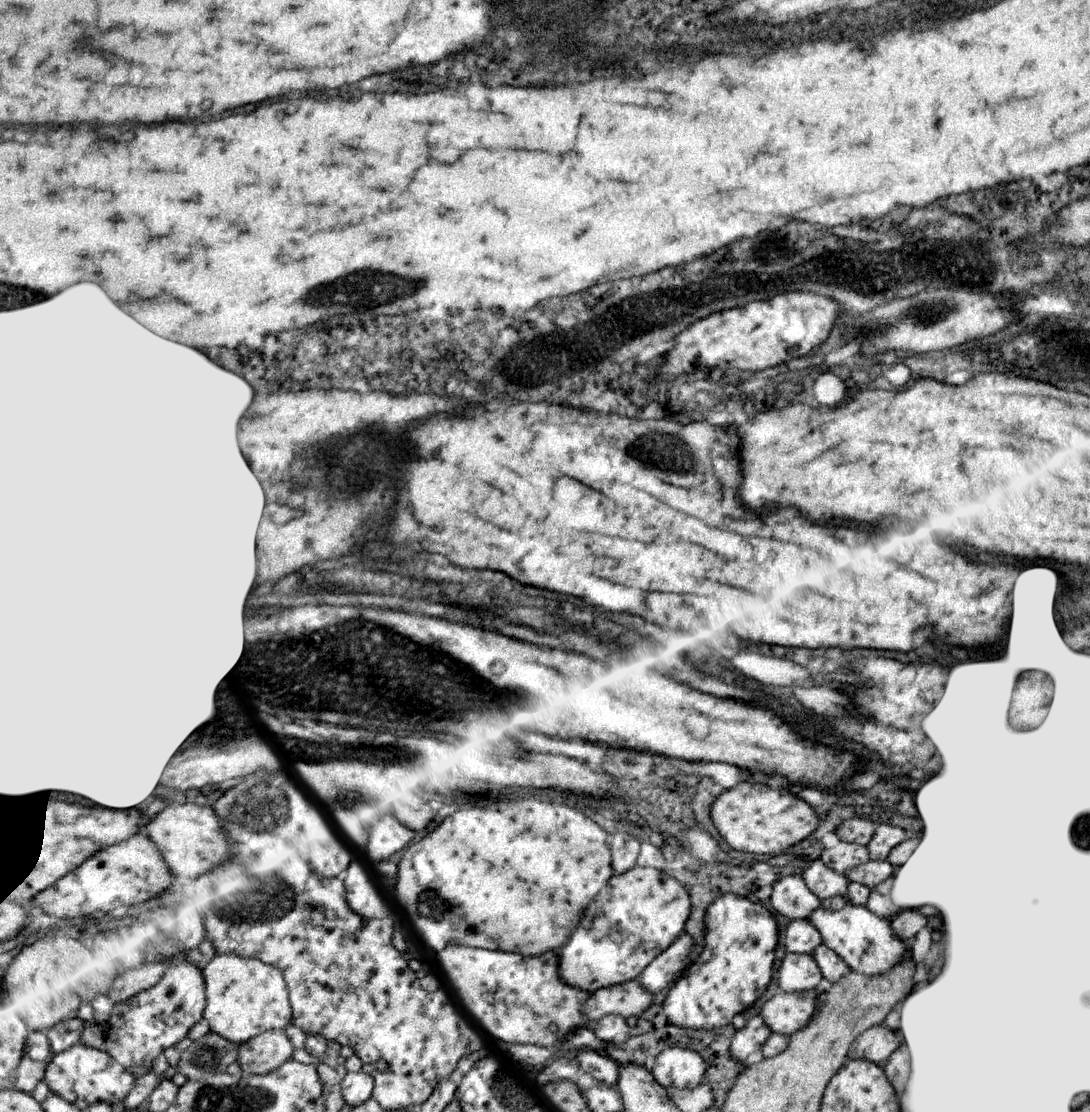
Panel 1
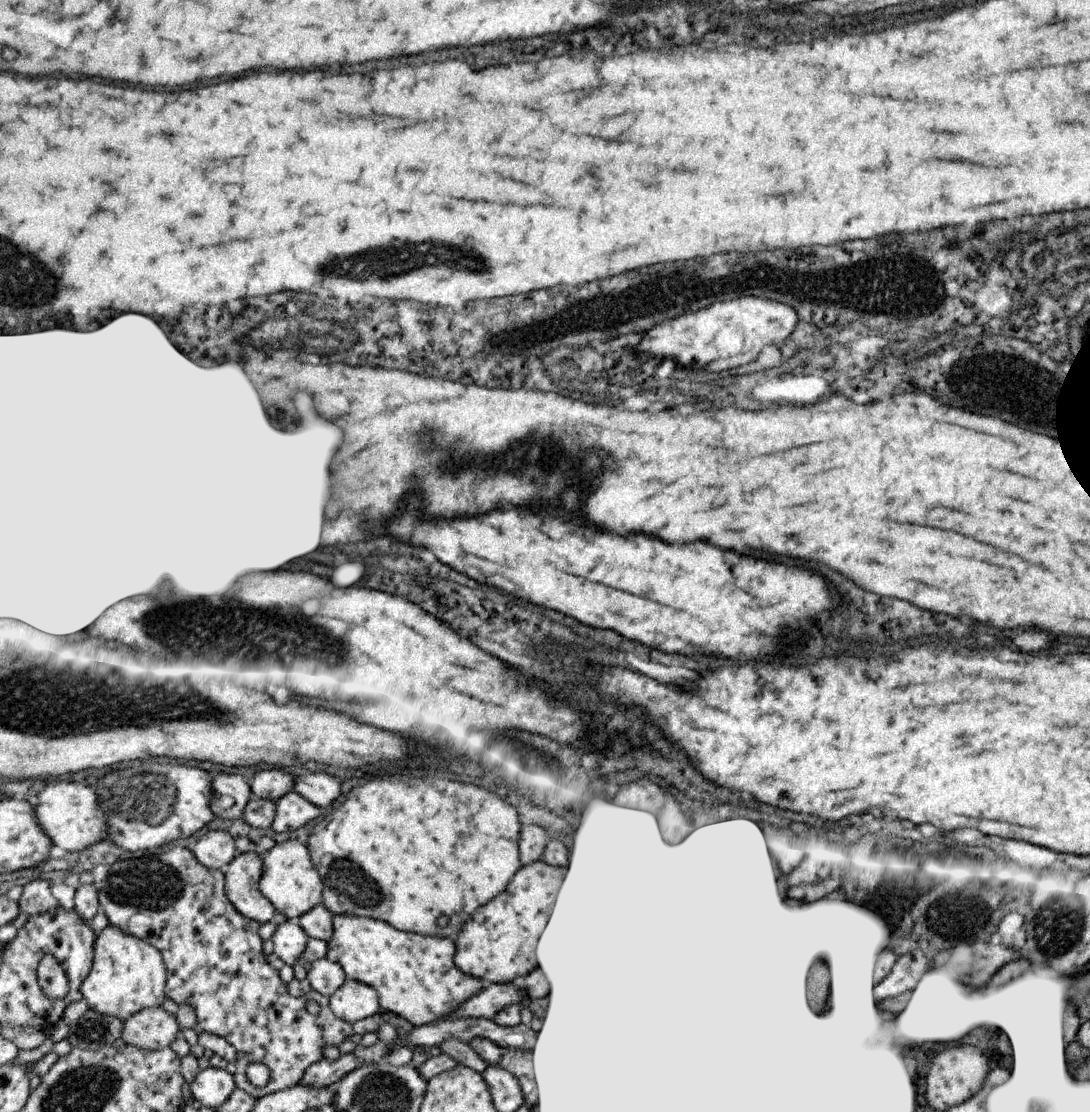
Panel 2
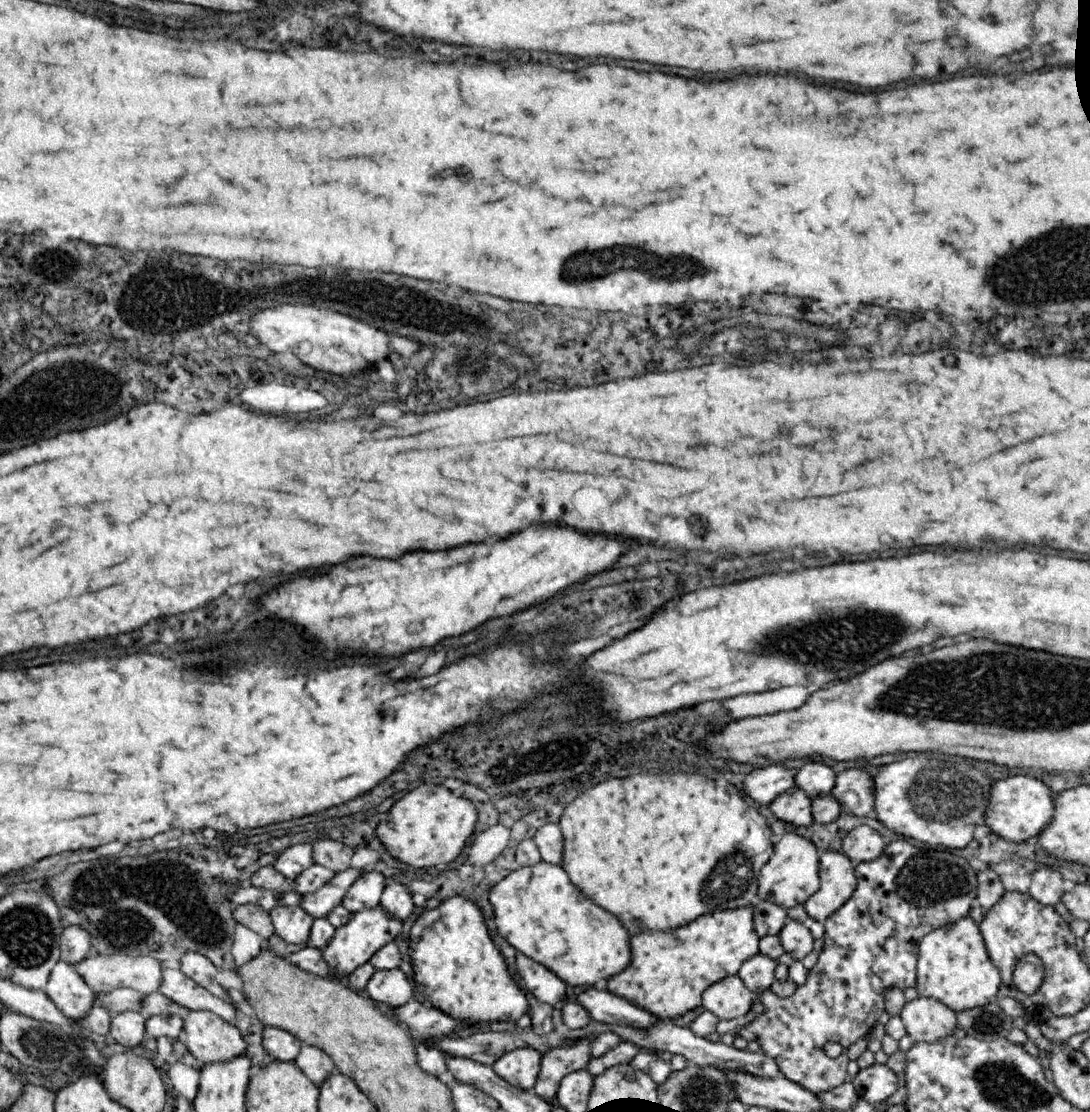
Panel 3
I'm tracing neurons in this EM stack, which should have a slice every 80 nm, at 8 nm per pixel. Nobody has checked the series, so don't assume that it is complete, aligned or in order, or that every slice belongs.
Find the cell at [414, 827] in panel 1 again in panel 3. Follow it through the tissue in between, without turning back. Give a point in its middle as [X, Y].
[763, 785]

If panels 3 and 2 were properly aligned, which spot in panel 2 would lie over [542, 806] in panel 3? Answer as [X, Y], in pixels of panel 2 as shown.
[536, 801]

